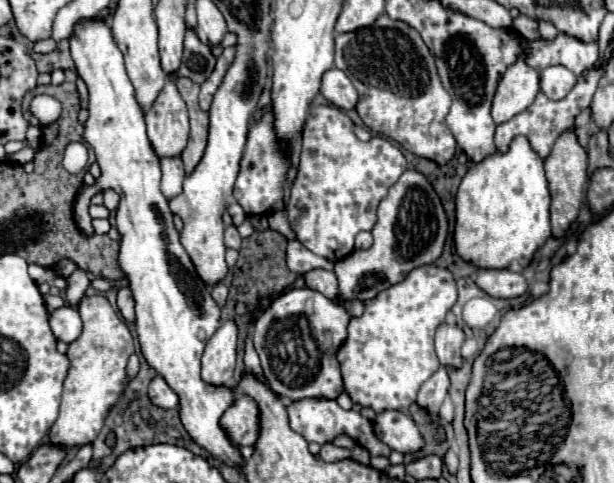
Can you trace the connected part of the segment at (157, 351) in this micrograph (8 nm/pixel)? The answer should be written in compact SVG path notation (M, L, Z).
M80 19L68 39L76 71L88 87L90 115L84 125L84 139L94 149L96 163L102 169L102 177L96 185L82 185L76 197L76 225L82 233L94 231L88 207L98 187L114 189L120 195L118 231L122 233L122 241L118 263L126 273L136 301L136 331L142 353L148 365L154 367L178 395L180 419L188 435L224 465L240 467L244 457L220 425L224 411L236 401L234 387L210 385L200 377L200 355L204 351L204 341L220 327L220 307L210 297L210 291L206 291L202 279L198 279L188 253L180 245L172 221L174 215L160 191L160 159L148 139L144 109L126 75L122 51L114 43L112 31L104 19Z

